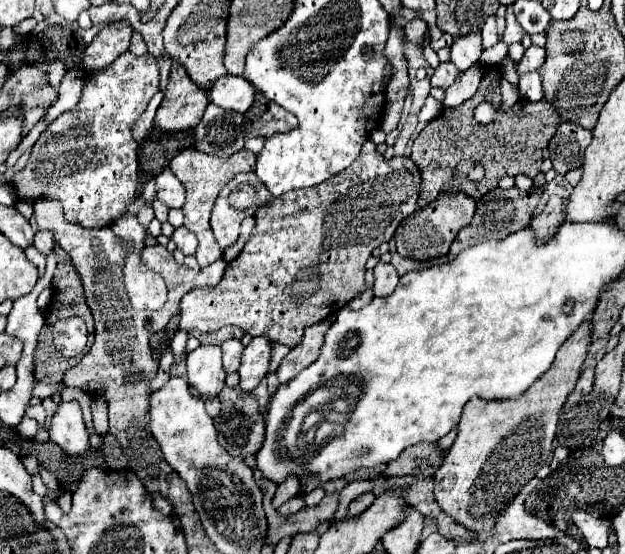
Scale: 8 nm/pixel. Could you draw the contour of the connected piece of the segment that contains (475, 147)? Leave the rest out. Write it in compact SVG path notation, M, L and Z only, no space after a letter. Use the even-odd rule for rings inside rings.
M489 67L481 79L481 85L475 93L475 97L467 99L463 105L455 109L445 109L439 117L435 117L415 139L411 149L411 159L421 171L421 191L419 191L419 209L429 205L433 199L439 197L445 189L463 191L475 199L483 197L487 191L495 189L499 181L509 175L527 175L535 177L541 173L541 151L555 135L561 119L555 113L555 109L543 99L543 101L527 101L519 99L509 111L499 111L495 121L491 125L481 125L473 117L473 109L481 101L489 101L493 105L501 105L501 89L499 89L501 71L499 67ZM481 163L485 167L485 179L479 183L473 183L467 179L467 171Z

